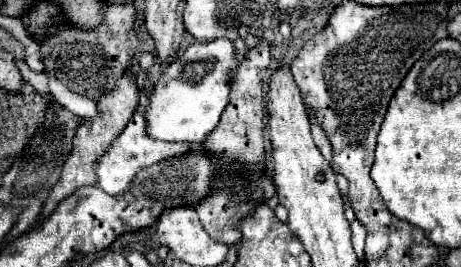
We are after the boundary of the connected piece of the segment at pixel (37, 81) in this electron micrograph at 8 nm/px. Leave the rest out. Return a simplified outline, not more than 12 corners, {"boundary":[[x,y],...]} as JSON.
{"boundary":[[16,62],[22,78],[40,94],[48,92],[48,78],[44,74],[30,70],[22,62]]}

